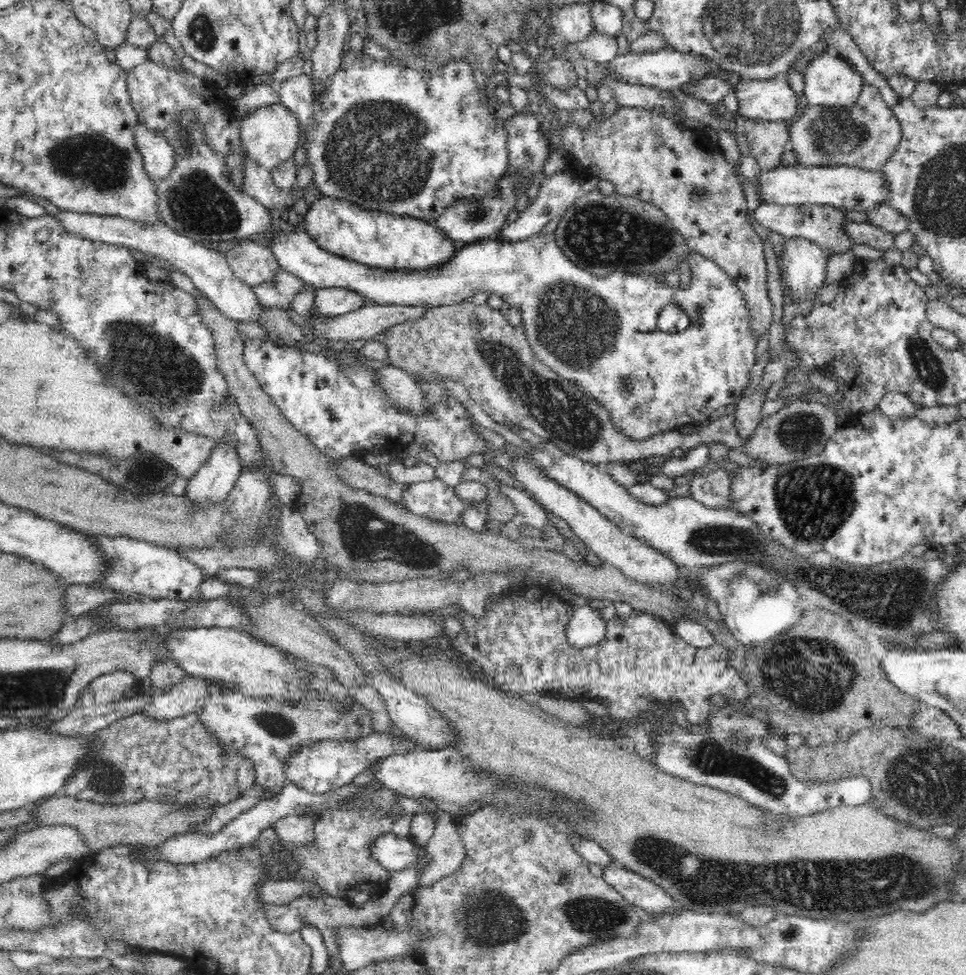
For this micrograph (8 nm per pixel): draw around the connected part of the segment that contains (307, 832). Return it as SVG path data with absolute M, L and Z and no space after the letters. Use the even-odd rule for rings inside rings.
M318 814L288 815L279 818L274 824L274 830L285 848L294 846L306 846L314 844L314 824L318 820Z

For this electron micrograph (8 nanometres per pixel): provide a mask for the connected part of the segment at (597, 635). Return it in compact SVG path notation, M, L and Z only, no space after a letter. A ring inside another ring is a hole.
M589 605L580 606L572 612L566 628L568 643L575 648L596 645L606 636L606 621L602 614Z

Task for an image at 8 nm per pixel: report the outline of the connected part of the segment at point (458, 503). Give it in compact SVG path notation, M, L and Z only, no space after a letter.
M440 479L412 483L398 505L418 516L446 524L462 525L462 512L469 503L460 499L454 487Z

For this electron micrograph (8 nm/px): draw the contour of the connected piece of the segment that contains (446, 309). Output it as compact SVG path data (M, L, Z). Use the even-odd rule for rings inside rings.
M465 300L450 306L432 307L420 320L391 326L372 339L385 344L389 352L388 360L392 365L405 370L416 382L425 379L427 382L437 383L447 378L462 384L472 400L497 423L505 424L511 429L530 429L534 434L541 436L543 441L552 442L560 450L601 467L607 467L609 463L616 461L672 455L678 448L688 452L702 444L721 443L729 450L745 448L746 441L738 435L735 427L735 413L718 417L717 420L691 434L670 431L654 434L645 442L630 440L612 424L610 413L599 402L582 392L579 386L566 377L556 374L540 362L530 348L522 325L518 327L510 325L507 316L504 316L501 310L494 310L488 304L477 306L471 300Z

